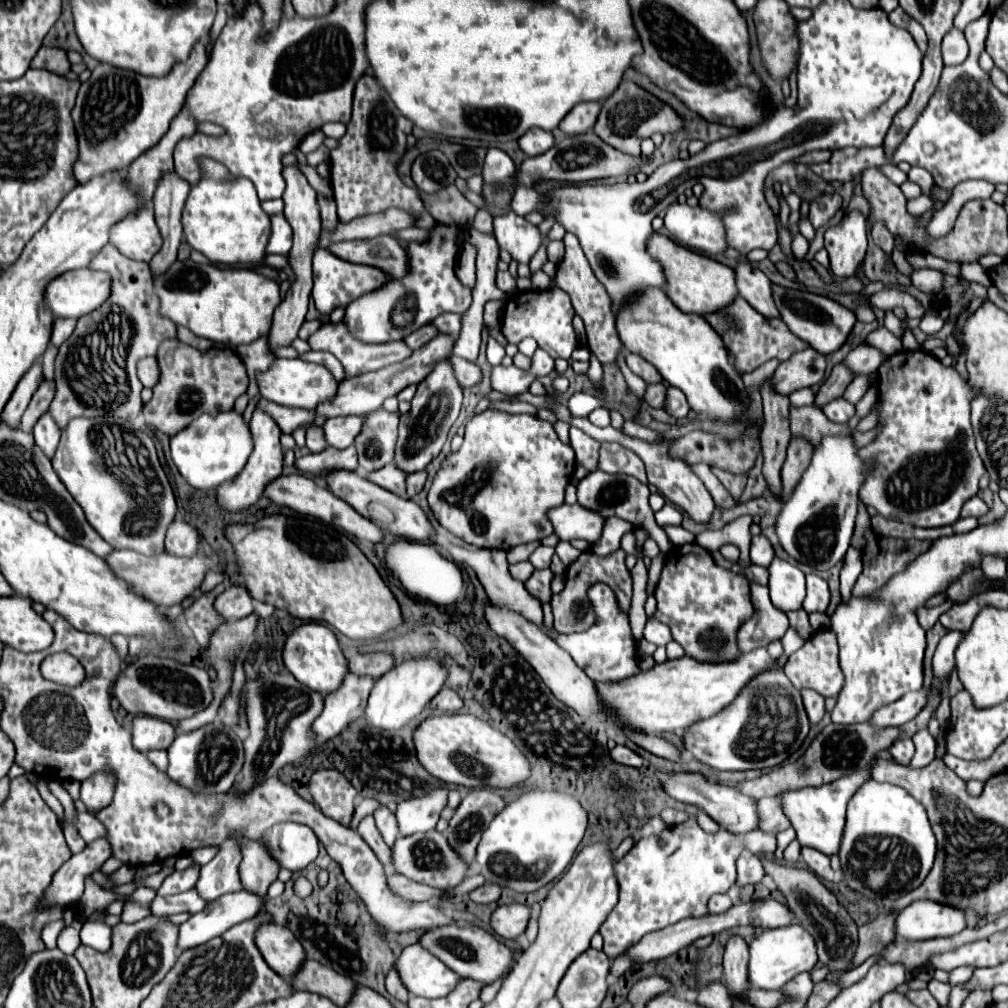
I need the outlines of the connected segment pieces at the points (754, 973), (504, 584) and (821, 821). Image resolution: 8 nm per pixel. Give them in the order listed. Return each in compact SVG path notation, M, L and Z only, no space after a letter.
M798 923L780 927L780 929L766 929L750 945L750 965L748 965L750 985L754 989L780 989L784 983L788 983L798 973L812 971L816 963L818 963L816 941Z
M450 545L450 547L448 547L448 553L450 553L450 557L452 557L452 561L454 561L456 565L468 565L468 567L474 569L474 573L476 573L478 581L482 583L486 595L488 595L494 603L500 603L500 605L504 605L504 607L516 611L516 613L522 613L524 617L528 617L530 621L534 621L536 625L540 625L540 627L544 629L544 625L542 625L542 605L540 605L540 601L534 601L534 597L524 589L524 583L516 581L516 579L508 573L506 551L502 551L502 549L476 549L476 551L472 551L472 549L464 549L464 547Z
M866 769L864 773L856 773L856 777L842 777L840 781L820 785L816 789L814 787L804 787L804 789L794 789L794 791L780 793L778 799L780 799L782 811L790 819L790 823L796 831L798 843L804 845L804 847L818 849L824 855L838 853L840 837L842 837L842 831L844 831L844 823L846 823L846 805L848 805L850 797L856 793L856 789L866 779L870 779L870 769Z

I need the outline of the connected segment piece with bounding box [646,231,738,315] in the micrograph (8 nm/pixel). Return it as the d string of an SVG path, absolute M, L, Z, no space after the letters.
M656 231L648 237L646 249L662 265L662 271L666 277L664 293L684 313L704 315L714 309L726 307L738 295L738 289L734 283L734 271L730 267L722 265L720 261L714 261L714 259L700 255L700 253L694 253L694 251L674 243L670 237L656 233Z

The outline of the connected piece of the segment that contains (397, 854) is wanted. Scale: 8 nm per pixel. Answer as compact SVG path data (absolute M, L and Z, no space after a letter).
M428 831L428 833L414 833L408 837L400 837L396 845L392 847L394 851L394 867L400 875L406 875L412 881L426 883L438 889L452 889L458 883L464 881L468 875L470 865L450 847L448 839L438 833L438 831Z

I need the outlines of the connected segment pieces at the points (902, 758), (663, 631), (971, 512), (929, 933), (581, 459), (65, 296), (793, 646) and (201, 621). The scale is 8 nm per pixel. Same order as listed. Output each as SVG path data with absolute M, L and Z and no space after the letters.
M904 737L904 739L898 739L888 751L890 751L890 755L894 757L896 763L908 765L910 759L912 759L912 755L914 755L914 743L912 743L912 739Z
M650 617L646 623L646 629L644 629L644 639L658 645L658 647L666 647L672 641L672 633L664 623Z
M972 497L962 507L962 517L982 517L988 513L988 505L980 497Z
M924 899L900 911L896 919L896 937L908 941L948 937L960 933L964 927L966 913L962 909Z
M570 427L570 441L572 441L572 449L576 453L576 463L586 467L588 471L594 471L598 467L600 443L576 427Z
M74 269L56 277L48 289L44 303L54 313L54 317L80 319L96 311L108 297L112 289L112 277L104 271L94 269Z
M790 627L790 633L784 635L784 639L782 639L782 645L784 645L784 655L790 657L794 651L798 651L798 649L804 645L804 641L802 641L800 635Z
M216 585L212 591L208 591L206 595L200 595L194 599L194 603L184 611L186 617L186 625L190 627L192 635L196 637L196 641L206 647L210 641L212 631L224 623L224 619L220 619L220 615L214 611L214 597L220 595L224 591L224 585Z

